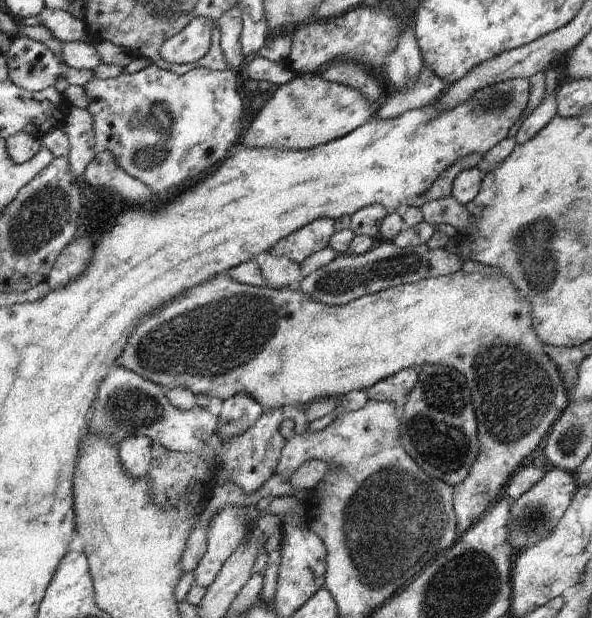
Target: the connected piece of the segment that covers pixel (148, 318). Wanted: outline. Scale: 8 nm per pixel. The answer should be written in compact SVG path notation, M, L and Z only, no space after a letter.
M464 264L464 267L447 276L423 279L412 285L399 285L334 307L312 299L309 294L305 294L299 289L271 289L247 286L231 280L224 273L217 274L210 281L201 283L189 290L189 292L185 292L180 297L169 301L160 309L153 311L150 315L145 315L140 320L140 324L136 326L135 332L128 338L125 348L116 358L114 364L133 371L141 378L150 380L162 388L168 388L169 390L177 387L186 388L194 395L214 395L223 401L239 393L246 394L253 397L265 409L278 409L287 405L308 406L311 402L324 396L340 398L351 391L366 390L376 382L392 377L400 370L409 369L409 366L413 366L413 364L415 366L443 365L454 368L466 378L467 384L471 387L472 402L473 406L477 406L475 414L477 414L477 422L479 422L477 438L480 447L477 458L469 469L467 478L454 487L452 494L453 508L457 522L459 522L459 524L456 524L456 530L458 534L463 534L503 494L508 478L531 458L539 444L541 444L543 436L547 434L547 431L550 430L553 423L560 417L560 414L569 406L571 401L569 400L568 391L561 380L561 375L558 373L557 365L552 361L552 358L549 358L548 354L545 354L545 344L537 336L531 324L532 309L530 308L530 302L521 297L515 285L501 272L497 272L495 267L493 267L493 274L489 278L481 274L481 267L478 265L467 266Z

